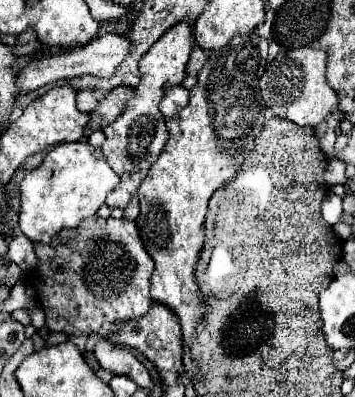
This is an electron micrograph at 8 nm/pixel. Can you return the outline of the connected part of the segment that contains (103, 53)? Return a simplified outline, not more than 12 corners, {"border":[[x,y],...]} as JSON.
{"border":[[104,34],[16,76],[16,92],[76,76],[110,78],[128,38]]}

